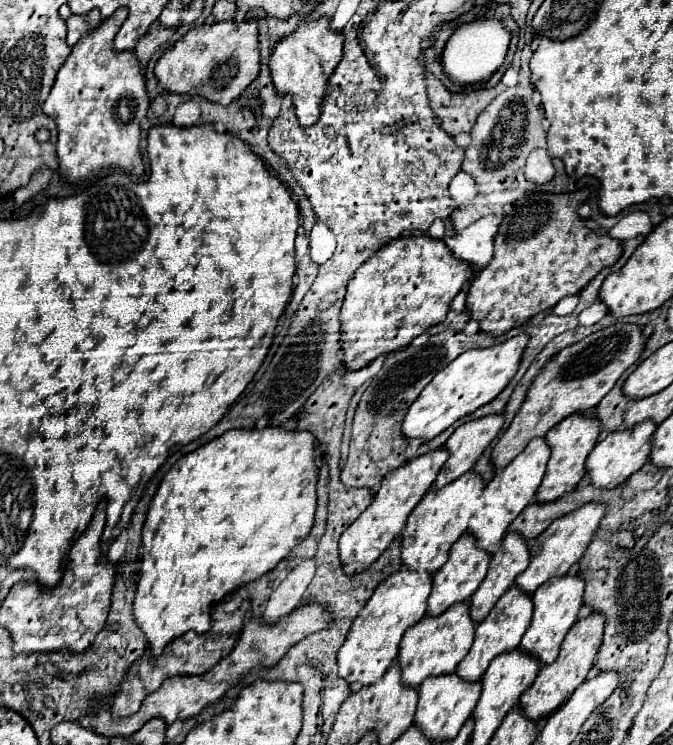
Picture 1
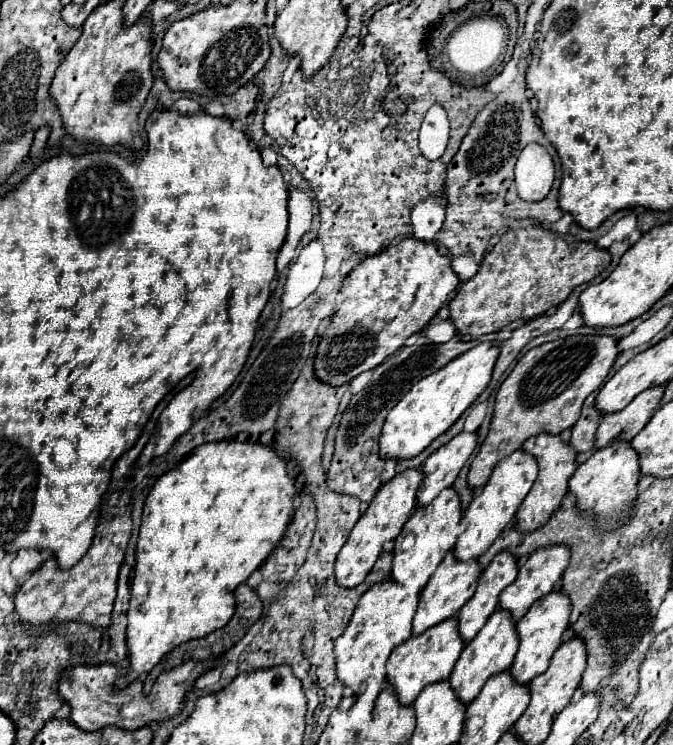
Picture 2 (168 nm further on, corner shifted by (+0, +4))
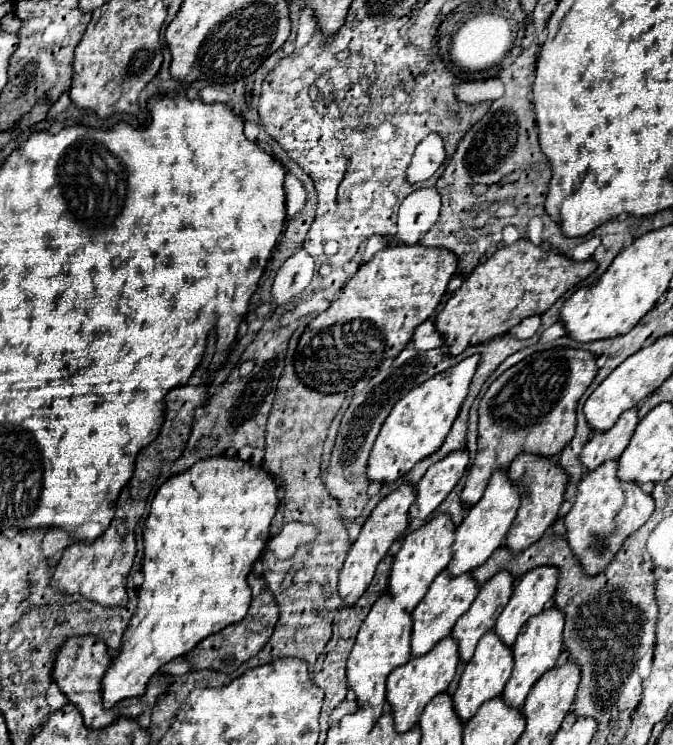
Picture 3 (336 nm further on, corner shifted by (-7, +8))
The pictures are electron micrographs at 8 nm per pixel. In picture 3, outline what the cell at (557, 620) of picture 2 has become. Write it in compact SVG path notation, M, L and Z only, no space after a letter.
M550 607L550 609L544 609L542 613L530 617L530 621L526 621L526 625L520 629L520 633L516 637L516 643L512 647L512 651L514 651L514 671L512 671L512 677L508 679L508 683L502 691L502 697L508 701L508 705L522 707L528 691L532 689L532 685L548 669L552 669L556 665L558 655L564 649L564 641L562 641L564 621L566 621L564 613L560 613L560 609L556 609L556 607Z

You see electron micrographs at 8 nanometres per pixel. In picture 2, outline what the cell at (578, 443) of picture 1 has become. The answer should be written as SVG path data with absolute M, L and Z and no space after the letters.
M541 433L541 435L535 435L535 437L529 437L521 449L529 455L533 455L537 459L537 465L539 465L539 475L529 491L529 495L523 499L523 505L519 507L517 515L515 515L515 527L521 531L521 533L531 533L539 527L543 527L549 517L559 509L561 505L561 499L567 495L569 491L569 479L571 475L575 473L577 469L577 463L575 463L575 451L569 443L563 443L559 435L547 435L547 433Z

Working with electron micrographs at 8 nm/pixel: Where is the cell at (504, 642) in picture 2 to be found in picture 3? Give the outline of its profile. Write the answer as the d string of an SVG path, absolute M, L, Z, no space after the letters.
M488 631L482 635L482 639L478 641L476 645L476 653L474 657L470 659L470 663L466 663L466 669L460 677L460 683L458 683L458 689L454 693L454 707L456 707L456 713L458 717L466 723L474 713L476 709L480 707L480 703L496 697L502 693L506 681L510 679L510 673L512 673L512 667L514 667L514 655L512 655L512 649L508 645L502 643L502 639L496 635L496 631Z

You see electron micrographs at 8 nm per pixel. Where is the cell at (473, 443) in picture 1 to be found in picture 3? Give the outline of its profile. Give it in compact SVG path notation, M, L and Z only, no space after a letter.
M458 449L448 453L442 461L434 463L416 485L418 499L410 507L410 519L426 521L460 481L468 461L470 453L466 449Z

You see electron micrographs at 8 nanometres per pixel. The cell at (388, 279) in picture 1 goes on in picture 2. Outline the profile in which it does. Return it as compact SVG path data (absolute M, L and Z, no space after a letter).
M405 237L399 243L387 247L385 251L363 259L345 277L341 287L345 299L335 311L335 315L331 317L331 325L319 337L319 345L315 351L315 365L313 365L315 377L327 385L339 387L351 383L363 371L375 369L385 357L401 349L413 333L423 331L423 327L431 321L431 317L437 315L437 311L447 301L447 297L457 289L457 285L459 279L451 269L451 257L439 253L439 247L435 243L425 243L413 237Z

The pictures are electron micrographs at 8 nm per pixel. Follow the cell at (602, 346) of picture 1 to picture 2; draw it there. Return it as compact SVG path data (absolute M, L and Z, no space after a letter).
M607 335L565 337L527 351L495 395L489 433L481 443L481 449L473 459L467 475L469 489L479 491L489 479L493 465L517 451L523 441L527 441L527 437L539 433L559 435L561 431L571 429L579 419L585 397L599 389L617 355L617 339Z

